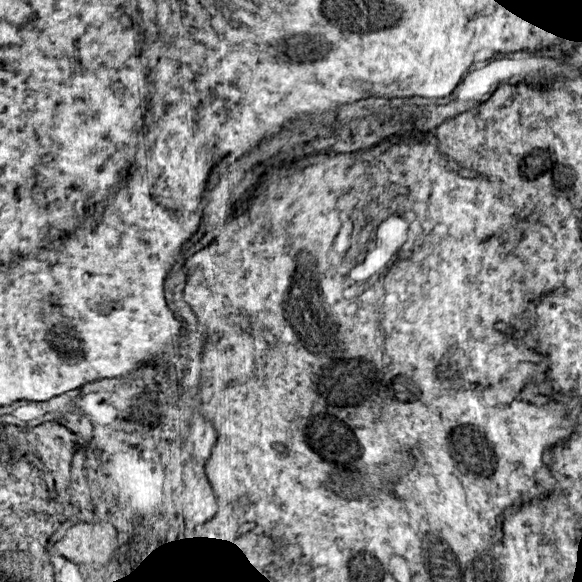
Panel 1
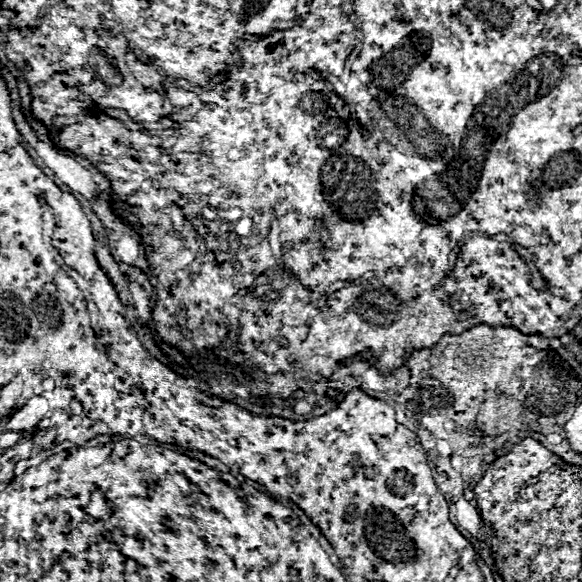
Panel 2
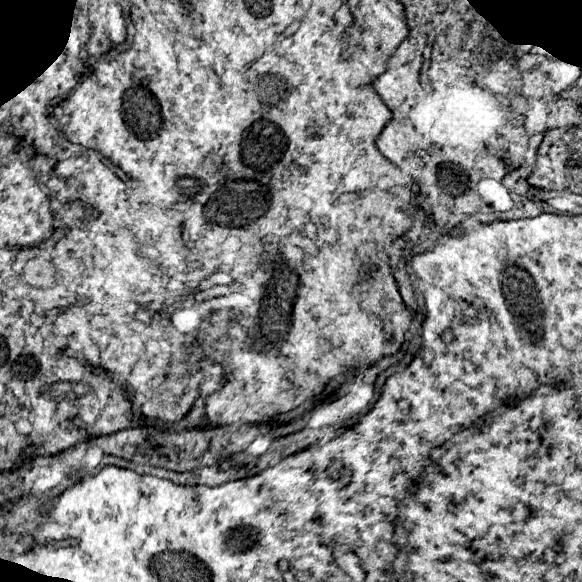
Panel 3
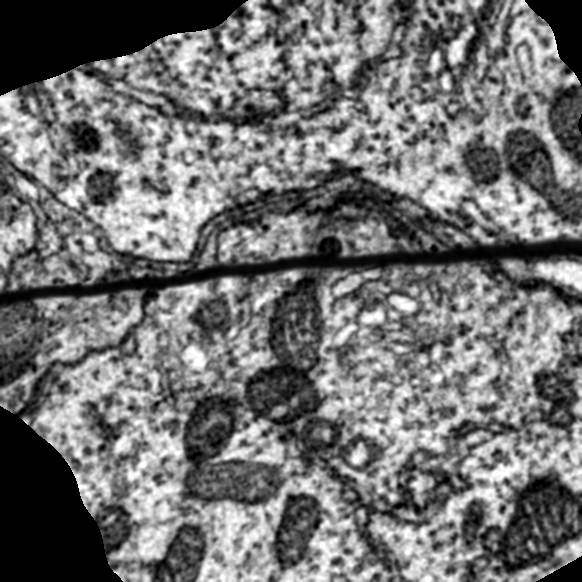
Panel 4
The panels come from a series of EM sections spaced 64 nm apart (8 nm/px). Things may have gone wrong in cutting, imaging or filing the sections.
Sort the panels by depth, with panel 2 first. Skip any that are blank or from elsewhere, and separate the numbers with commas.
2, 4, 1, 3

